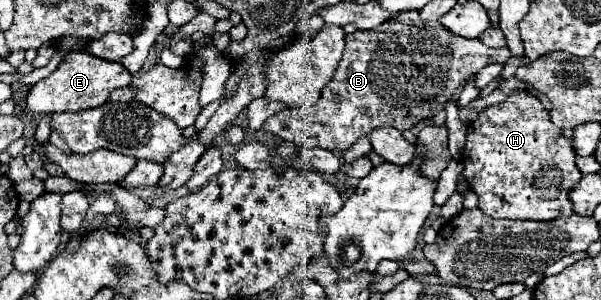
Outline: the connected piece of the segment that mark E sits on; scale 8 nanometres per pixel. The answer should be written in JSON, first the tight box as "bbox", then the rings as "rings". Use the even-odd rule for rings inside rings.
{"bbox":[25,51,131,113],"rings":[[[71,51],[63,57],[59,67],[43,81],[35,83],[27,97],[25,105],[33,113],[63,113],[63,111],[83,111],[103,105],[109,99],[109,93],[117,87],[129,87],[131,75],[121,63],[99,59],[89,53]]]}

